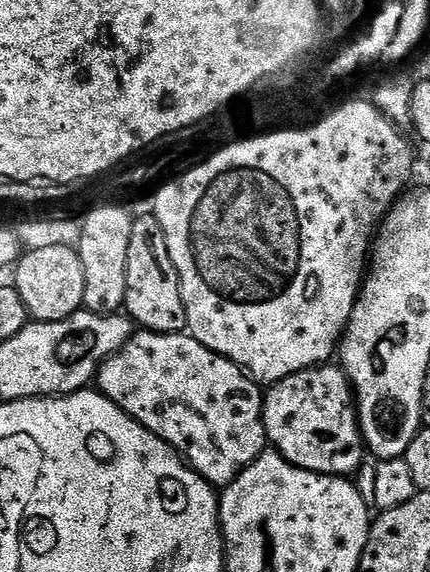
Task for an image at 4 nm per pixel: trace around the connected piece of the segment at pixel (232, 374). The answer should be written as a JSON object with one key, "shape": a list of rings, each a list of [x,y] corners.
{"shape":[[[141,330],[140,332],[134,333],[129,342],[123,344],[123,348],[119,348],[119,352],[115,352],[105,359],[104,364],[102,364],[100,370],[97,372],[95,386],[100,393],[110,398],[124,414],[131,416],[139,424],[143,424],[143,428],[147,428],[155,436],[162,438],[172,450],[177,451],[177,453],[181,455],[182,459],[184,459],[188,465],[193,467],[195,473],[206,478],[215,488],[224,488],[231,485],[232,482],[267,449],[265,420],[263,417],[262,387],[254,382],[241,367],[236,366],[231,360],[227,360],[223,356],[211,352],[211,348],[199,344],[199,340],[195,340],[188,333],[153,334],[150,330]]]}

